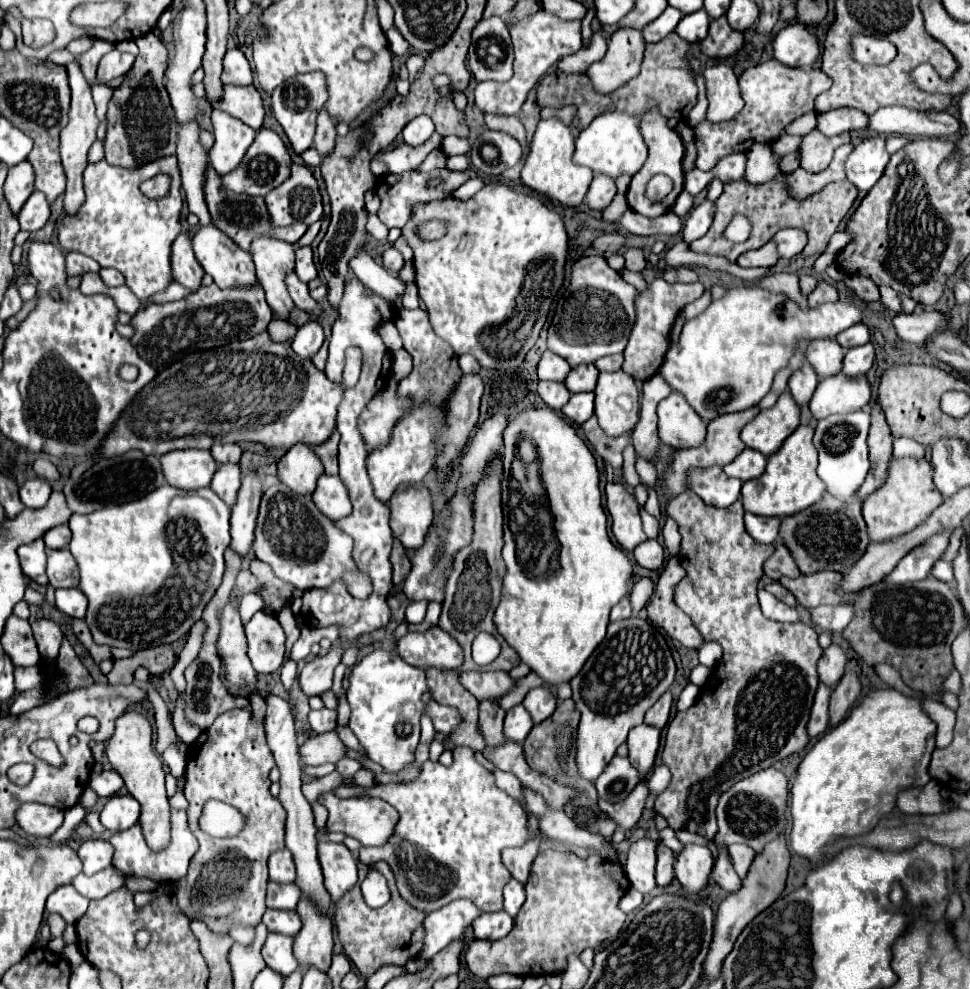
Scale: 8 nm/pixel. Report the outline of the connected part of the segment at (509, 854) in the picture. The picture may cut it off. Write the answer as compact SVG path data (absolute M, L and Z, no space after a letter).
M538 838L530 840L522 848L506 848L502 852L502 864L508 868L512 878L526 884L528 874L530 874L530 864L536 858L538 850L540 850L540 840Z

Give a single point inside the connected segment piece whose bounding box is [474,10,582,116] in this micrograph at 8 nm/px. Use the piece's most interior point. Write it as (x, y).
(542, 39)

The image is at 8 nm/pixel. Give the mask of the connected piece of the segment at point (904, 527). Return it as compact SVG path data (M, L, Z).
M892 458L892 466L888 470L884 486L870 494L862 504L862 516L866 520L868 536L872 542L888 542L896 536L912 532L912 528L918 528L942 502L944 498L932 482L932 466L926 460Z

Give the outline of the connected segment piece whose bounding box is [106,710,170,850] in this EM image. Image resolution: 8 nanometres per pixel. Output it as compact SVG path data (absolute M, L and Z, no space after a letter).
M128 710L116 720L116 730L106 742L106 756L112 768L122 776L128 792L140 802L140 826L152 850L160 850L170 840L170 804L164 790L164 768L160 756L152 748L152 726L138 710Z

